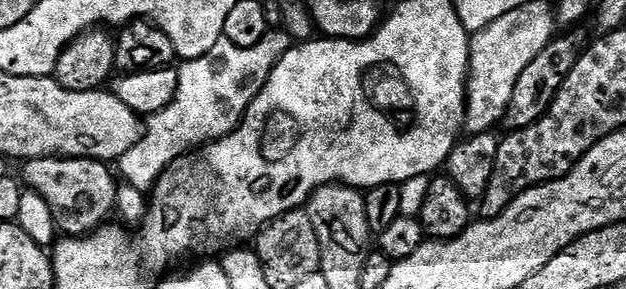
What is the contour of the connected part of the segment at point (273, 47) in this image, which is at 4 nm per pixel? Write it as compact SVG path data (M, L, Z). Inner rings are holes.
M268 31L261 43L248 49L224 39L216 43L213 51L192 61L183 61L178 66L177 95L173 103L146 118L143 136L119 157L118 176L123 176L122 180L135 189L150 191L155 188L160 175L179 157L228 137L243 122L247 109L269 79L275 64L292 47L291 36L286 31Z

